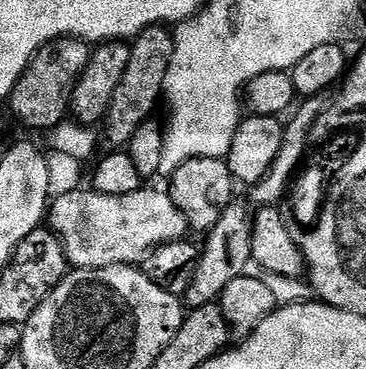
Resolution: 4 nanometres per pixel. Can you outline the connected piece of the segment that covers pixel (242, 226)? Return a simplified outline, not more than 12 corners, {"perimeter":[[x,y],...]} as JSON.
{"perimeter":[[235,201],[205,232],[187,308],[218,303],[252,263],[251,208]]}

